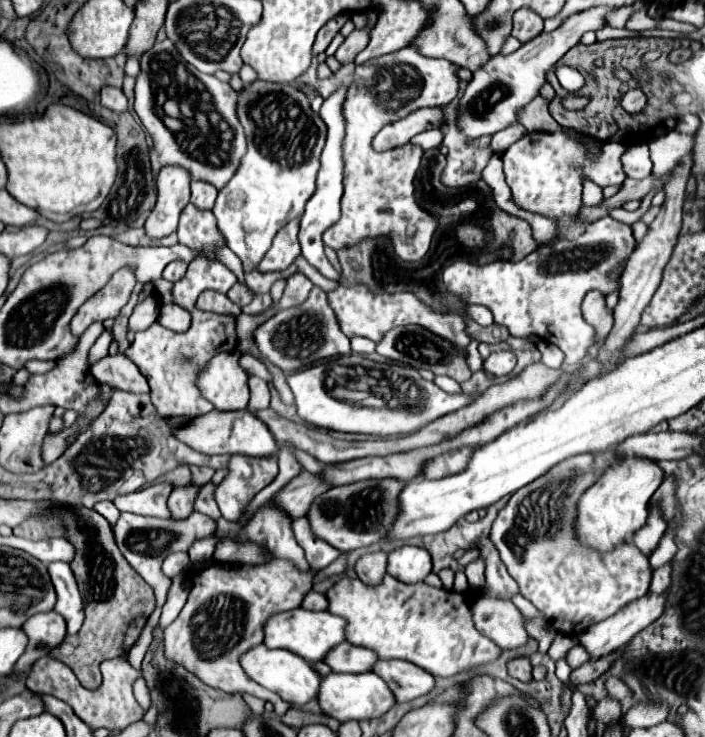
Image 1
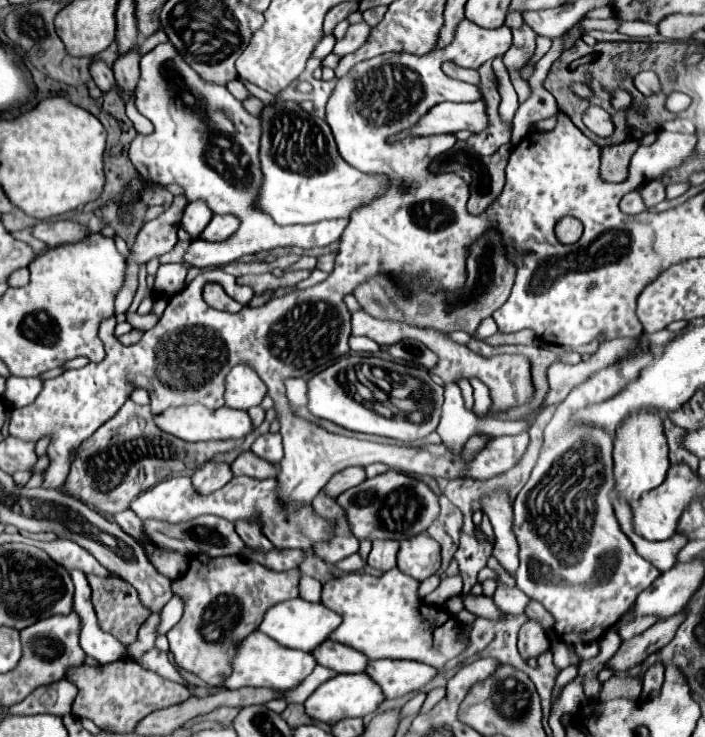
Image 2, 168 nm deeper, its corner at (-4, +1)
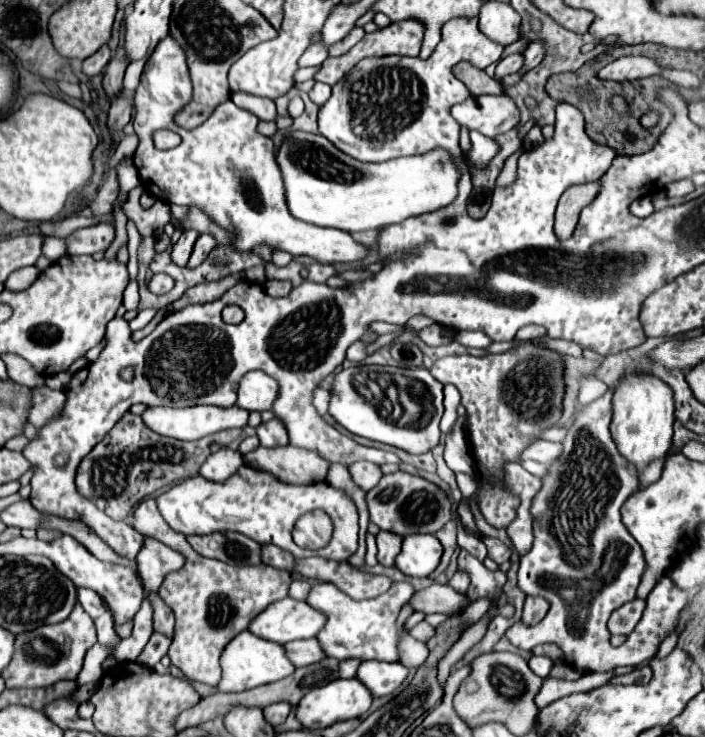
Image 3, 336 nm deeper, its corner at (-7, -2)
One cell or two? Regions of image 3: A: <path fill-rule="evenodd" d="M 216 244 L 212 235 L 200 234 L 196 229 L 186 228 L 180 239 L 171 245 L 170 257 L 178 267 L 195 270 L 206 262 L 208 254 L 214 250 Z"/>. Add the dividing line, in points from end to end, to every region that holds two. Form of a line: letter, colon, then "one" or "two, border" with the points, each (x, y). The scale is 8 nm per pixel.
A: two, border (201, 234), (193, 242), (192, 250), (185, 266)

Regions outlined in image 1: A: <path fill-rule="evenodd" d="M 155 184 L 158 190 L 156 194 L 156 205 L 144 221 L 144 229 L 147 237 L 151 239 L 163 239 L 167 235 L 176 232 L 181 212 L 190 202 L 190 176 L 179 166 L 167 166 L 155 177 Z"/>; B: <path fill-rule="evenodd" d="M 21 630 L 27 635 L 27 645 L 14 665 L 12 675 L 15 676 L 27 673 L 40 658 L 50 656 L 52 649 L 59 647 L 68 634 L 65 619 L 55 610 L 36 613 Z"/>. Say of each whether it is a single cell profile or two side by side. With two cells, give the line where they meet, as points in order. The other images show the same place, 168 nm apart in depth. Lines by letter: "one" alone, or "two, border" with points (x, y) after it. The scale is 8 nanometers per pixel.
A: one
B: one

